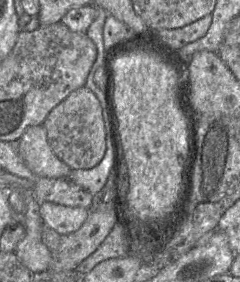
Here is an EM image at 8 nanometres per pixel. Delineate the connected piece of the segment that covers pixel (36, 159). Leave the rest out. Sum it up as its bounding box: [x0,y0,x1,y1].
[18,124,71,177]

